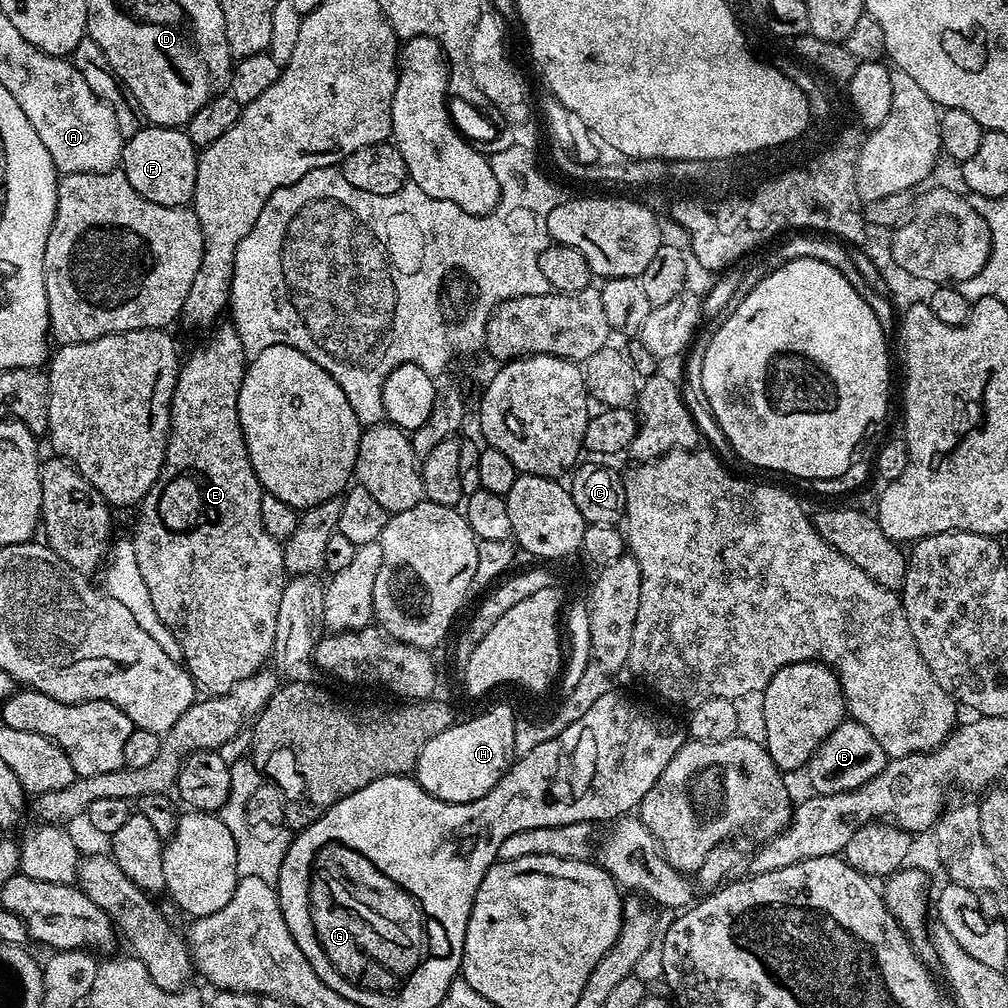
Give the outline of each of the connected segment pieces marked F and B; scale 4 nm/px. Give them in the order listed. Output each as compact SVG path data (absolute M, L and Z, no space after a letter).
M146 126L138 134L127 137L122 144L122 170L126 178L130 178L130 186L142 194L150 202L158 202L158 206L170 206L171 208L185 207L191 201L194 194L194 182L196 181L196 157L198 149L190 142L187 131L180 128L157 128Z
M845 718L818 746L806 765L808 780L812 783L811 791L818 796L842 794L870 782L888 765L889 757L882 750L878 738L866 730L866 726L857 720Z

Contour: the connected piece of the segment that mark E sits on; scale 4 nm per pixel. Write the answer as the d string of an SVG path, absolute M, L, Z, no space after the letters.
M220 322L207 333L208 336L180 365L180 374L176 378L176 389L172 395L172 431L168 434L168 449L164 455L164 465L154 482L154 486L144 495L138 505L140 521L136 524L136 533L131 533L134 554L138 558L138 570L142 573L142 582L146 582L146 590L150 590L150 602L154 602L154 610L158 610L158 618L176 636L182 653L182 663L195 680L197 689L204 688L209 697L221 696L230 691L238 682L250 678L272 656L274 646L274 630L278 622L278 602L282 602L286 573L284 571L284 550L281 541L270 538L266 534L266 526L262 526L262 498L265 491L254 474L254 466L250 466L250 454L246 450L246 442L242 434L242 426L238 418L238 394L242 390L242 378L246 367L246 353L242 346L242 338L238 338L236 327L231 322Z

